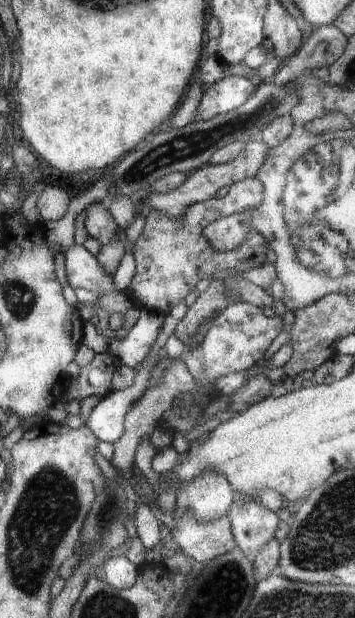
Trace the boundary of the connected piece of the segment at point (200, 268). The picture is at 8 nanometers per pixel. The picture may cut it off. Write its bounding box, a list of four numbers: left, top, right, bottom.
[124,178,264,314]

